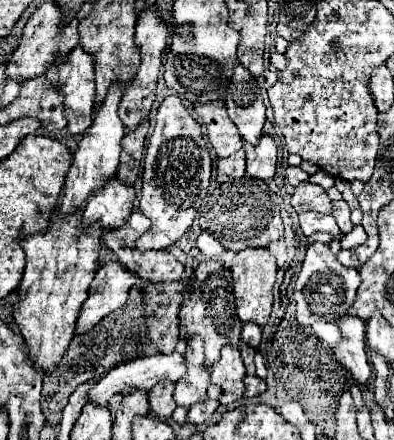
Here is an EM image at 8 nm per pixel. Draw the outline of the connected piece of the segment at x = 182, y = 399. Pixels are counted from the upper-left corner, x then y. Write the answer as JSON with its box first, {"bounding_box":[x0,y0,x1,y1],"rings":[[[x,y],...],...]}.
{"bounding_box":[174,337,210,409],"rings":[[[194,337],[186,347],[186,365],[188,365],[188,377],[180,379],[176,383],[174,401],[176,405],[190,409],[196,403],[206,401],[206,389],[210,385],[210,373],[204,367],[204,345],[200,337]]]}

